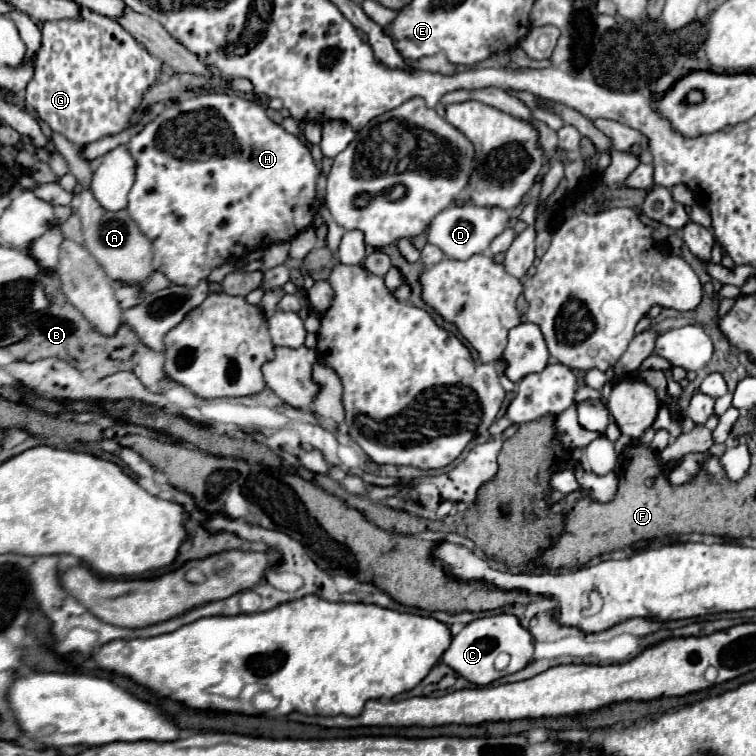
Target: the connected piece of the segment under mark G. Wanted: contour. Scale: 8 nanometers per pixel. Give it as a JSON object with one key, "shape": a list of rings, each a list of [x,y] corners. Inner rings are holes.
{"shape":[[[84,7],[84,19],[60,19],[42,23],[42,49],[36,53],[34,79],[26,87],[26,107],[34,109],[36,115],[52,127],[54,133],[62,133],[74,145],[88,145],[104,135],[120,133],[128,127],[128,121],[144,91],[158,81],[162,61],[152,57],[136,39],[122,29],[122,25],[110,17],[98,15]]]}

